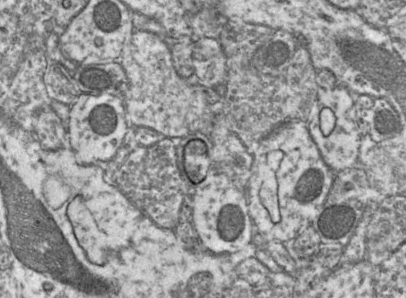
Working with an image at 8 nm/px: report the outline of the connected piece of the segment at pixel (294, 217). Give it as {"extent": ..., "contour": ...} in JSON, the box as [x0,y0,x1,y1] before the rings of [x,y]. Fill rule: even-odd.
{"extent":[246,122,334,243],"contour":[[[285,122],[258,144],[246,188],[249,216],[265,241],[284,243],[311,225],[326,201],[334,171],[323,160],[306,122]]]}

